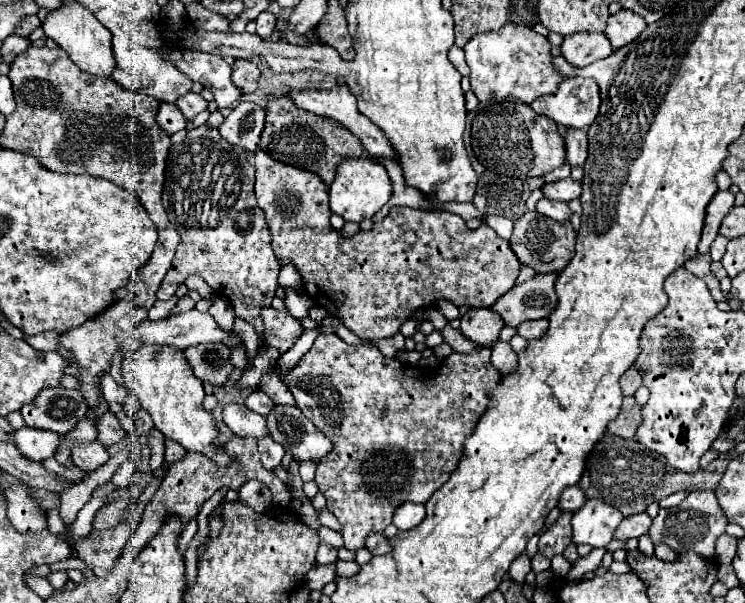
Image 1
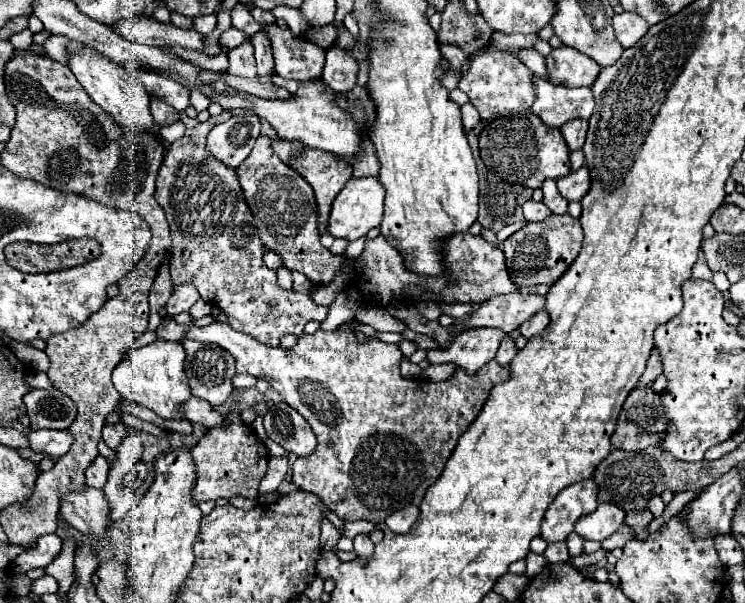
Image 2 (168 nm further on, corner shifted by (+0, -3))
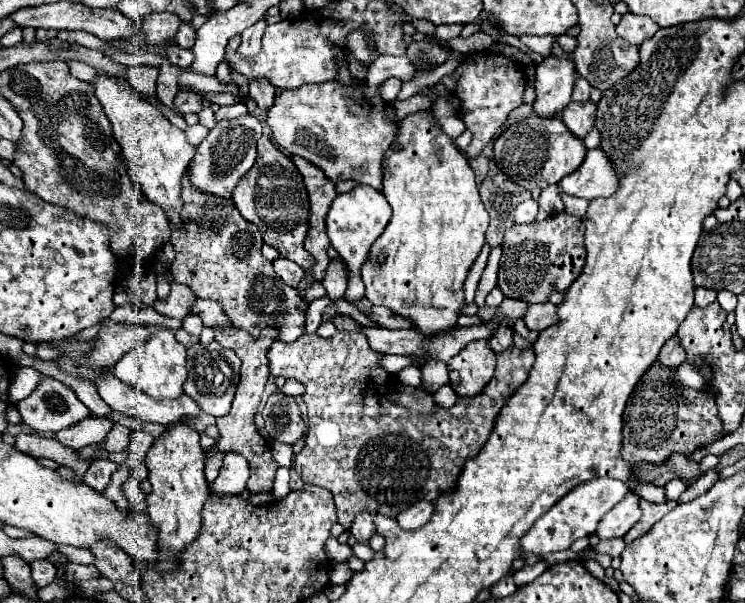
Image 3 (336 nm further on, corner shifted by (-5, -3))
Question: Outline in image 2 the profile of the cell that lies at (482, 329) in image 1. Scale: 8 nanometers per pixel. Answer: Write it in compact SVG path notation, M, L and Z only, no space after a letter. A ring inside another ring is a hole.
M469 328L469 332L455 336L447 350L428 350L427 360L431 364L453 362L473 374L495 358L503 338L505 332L497 332L497 328Z

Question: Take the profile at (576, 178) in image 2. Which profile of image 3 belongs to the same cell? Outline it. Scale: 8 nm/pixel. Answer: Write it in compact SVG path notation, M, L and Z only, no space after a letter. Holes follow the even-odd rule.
M592 148L582 166L560 180L560 188L564 188L566 194L584 200L606 198L618 190L618 172L614 162L610 162L600 148Z

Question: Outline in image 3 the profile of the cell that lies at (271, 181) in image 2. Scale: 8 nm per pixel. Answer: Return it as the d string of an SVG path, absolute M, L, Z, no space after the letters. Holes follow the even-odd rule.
M262 136L258 140L258 160L254 168L238 182L232 192L232 202L238 212L252 224L256 224L262 232L262 238L268 246L276 248L282 258L296 262L300 268L308 270L314 264L314 258L304 250L304 238L308 230L308 194L302 182L302 176L290 156L282 154L270 140L270 136Z

